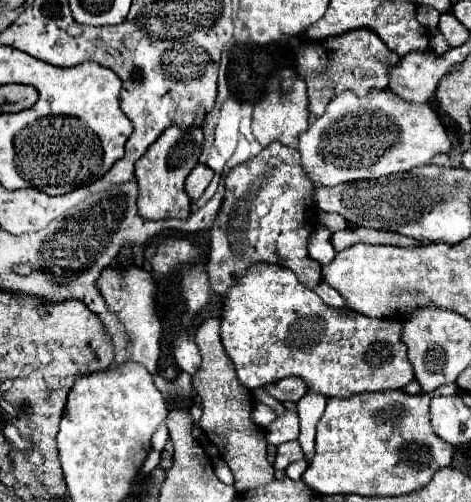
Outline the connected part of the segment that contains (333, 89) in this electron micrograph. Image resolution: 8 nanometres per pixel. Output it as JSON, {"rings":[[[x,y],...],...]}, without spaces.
{"rings":[[[354,29],[348,31],[344,35],[336,35],[336,37],[328,37],[322,41],[302,41],[300,47],[296,47],[296,67],[294,71],[304,79],[306,87],[308,87],[308,111],[314,117],[320,117],[326,109],[326,105],[340,95],[342,91],[354,91],[356,95],[366,95],[368,91],[382,91],[388,87],[388,71],[400,63],[400,57],[388,49],[374,31],[370,29]]]}

